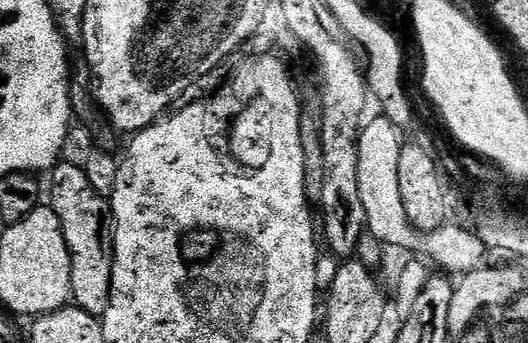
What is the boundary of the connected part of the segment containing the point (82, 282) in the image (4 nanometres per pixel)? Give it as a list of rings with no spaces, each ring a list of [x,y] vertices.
[[[57,162],[51,168],[52,200],[50,206],[62,221],[62,233],[70,253],[70,277],[72,278],[71,302],[86,313],[103,317],[110,305],[112,288],[112,229],[110,203],[105,196],[94,190],[79,162]]]

